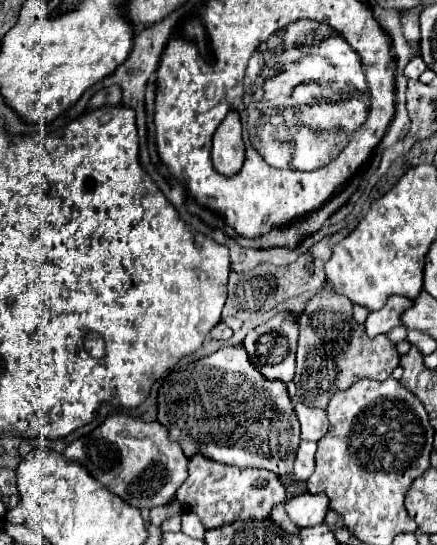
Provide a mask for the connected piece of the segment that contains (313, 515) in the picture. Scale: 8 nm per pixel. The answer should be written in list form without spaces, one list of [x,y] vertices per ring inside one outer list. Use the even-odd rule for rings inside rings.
[[[304,492],[304,494],[286,502],[288,516],[300,528],[310,528],[310,526],[324,522],[324,516],[328,510],[330,510],[328,508],[328,496],[322,492],[320,494]]]

